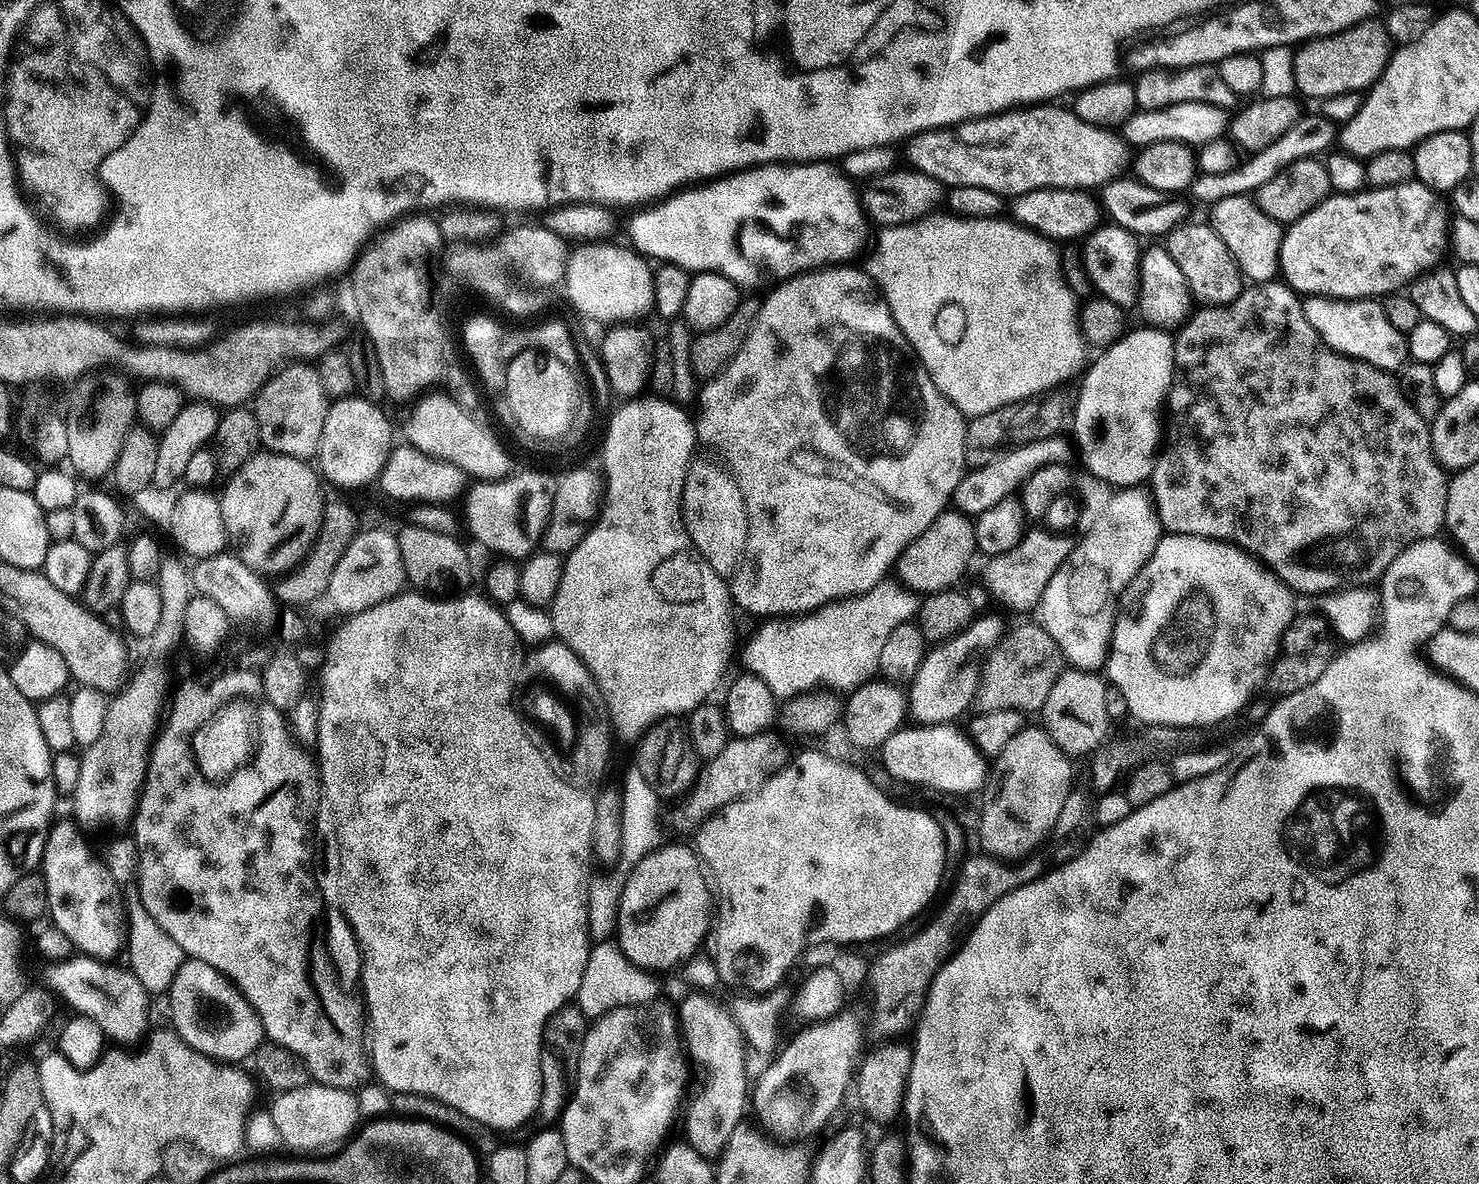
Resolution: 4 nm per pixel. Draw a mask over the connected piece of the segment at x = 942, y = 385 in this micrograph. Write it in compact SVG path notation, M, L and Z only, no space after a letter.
M951 214L940 215L923 216L912 224L880 228L872 253L869 254L868 261L862 264L863 271L867 272L884 301L888 303L894 322L898 322L898 330L902 330L908 344L920 359L920 365L926 370L926 374L930 374L934 386L938 386L941 394L968 418L990 414L990 410L998 410L1007 404L1059 389L1063 385L1060 384L1063 380L1070 379L1076 371L1079 373L1086 364L1086 359L1084 360L1086 345L1084 335L1080 332L1078 298L1064 281L1060 265L1060 248L1053 241L1029 231L1028 228L1021 228L1019 224L1006 218L967 220Z

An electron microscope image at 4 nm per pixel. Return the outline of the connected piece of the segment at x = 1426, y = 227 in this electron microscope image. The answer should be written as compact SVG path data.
M1415 178L1402 186L1329 195L1310 214L1287 225L1279 275L1293 292L1304 296L1362 300L1399 292L1420 273L1439 265L1444 252L1446 256L1450 222L1440 200Z

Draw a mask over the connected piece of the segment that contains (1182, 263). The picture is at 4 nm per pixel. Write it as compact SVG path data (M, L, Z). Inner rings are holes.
M1185 222L1172 228L1163 237L1162 246L1174 258L1178 270L1186 278L1186 286L1190 290L1193 301L1200 306L1222 306L1234 302L1238 294L1246 287L1244 276L1240 272L1238 262L1234 262L1234 254L1226 250L1222 238L1214 234L1211 223L1191 224Z

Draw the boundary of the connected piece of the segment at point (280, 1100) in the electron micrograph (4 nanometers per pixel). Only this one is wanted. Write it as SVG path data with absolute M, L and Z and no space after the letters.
M309 1082L301 1089L279 1093L275 1099L270 1111L281 1145L296 1154L320 1154L343 1145L357 1131L356 1119L362 1116L357 1093L347 1088Z

